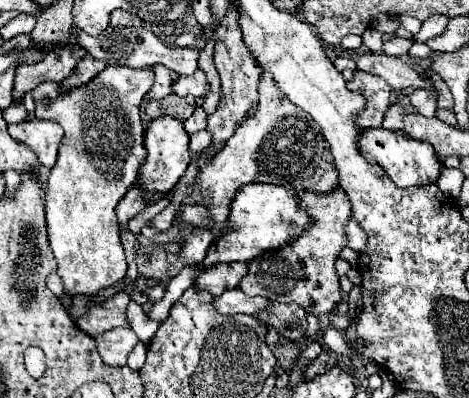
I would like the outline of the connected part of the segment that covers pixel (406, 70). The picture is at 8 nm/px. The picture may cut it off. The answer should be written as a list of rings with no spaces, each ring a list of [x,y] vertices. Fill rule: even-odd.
[[[363,54],[363,56],[357,58],[357,70],[381,76],[383,80],[387,80],[387,84],[395,92],[401,92],[407,86],[413,86],[413,88],[431,88],[433,92],[437,92],[433,88],[431,80],[427,78],[427,72],[425,72],[425,76],[421,76],[413,68],[405,66],[403,62],[399,62],[397,58],[391,58],[391,56]]]

